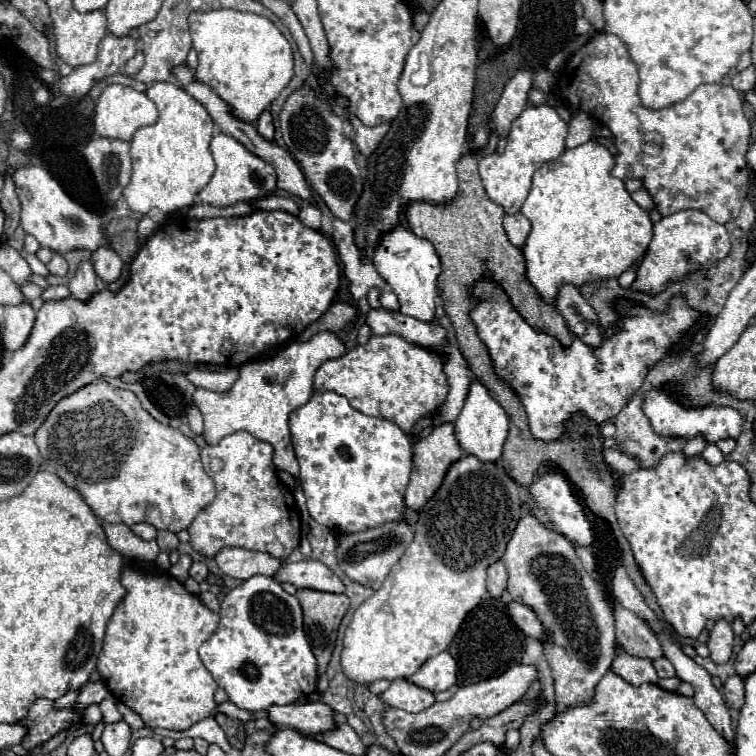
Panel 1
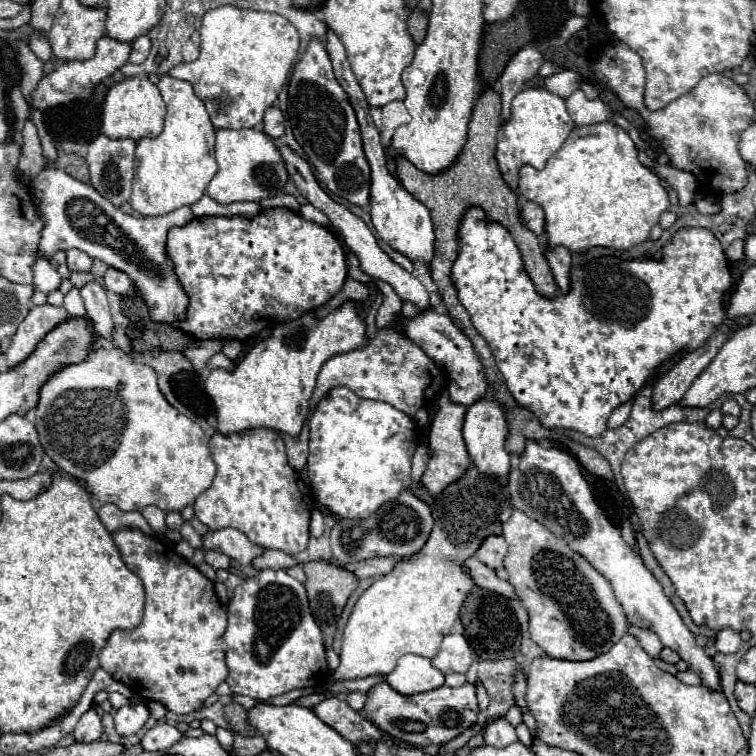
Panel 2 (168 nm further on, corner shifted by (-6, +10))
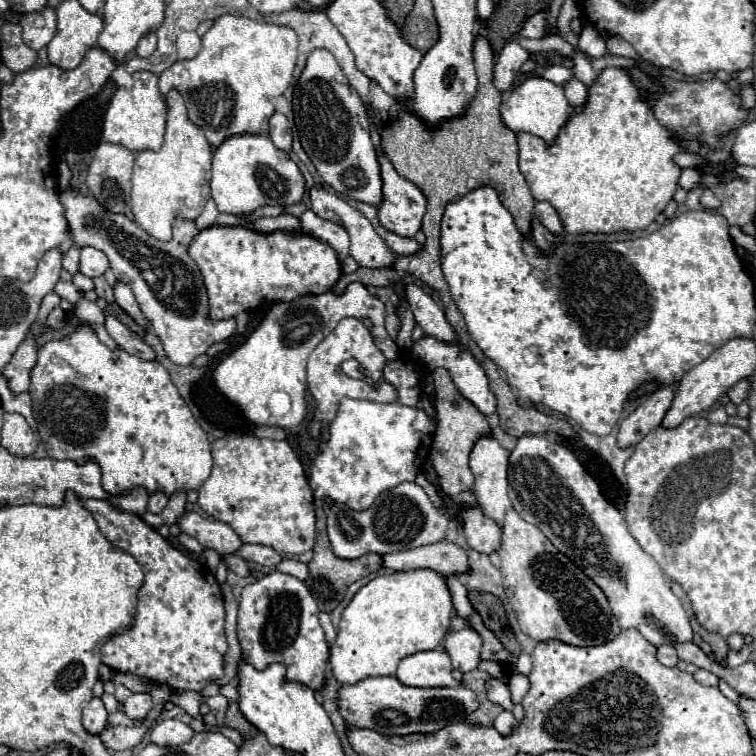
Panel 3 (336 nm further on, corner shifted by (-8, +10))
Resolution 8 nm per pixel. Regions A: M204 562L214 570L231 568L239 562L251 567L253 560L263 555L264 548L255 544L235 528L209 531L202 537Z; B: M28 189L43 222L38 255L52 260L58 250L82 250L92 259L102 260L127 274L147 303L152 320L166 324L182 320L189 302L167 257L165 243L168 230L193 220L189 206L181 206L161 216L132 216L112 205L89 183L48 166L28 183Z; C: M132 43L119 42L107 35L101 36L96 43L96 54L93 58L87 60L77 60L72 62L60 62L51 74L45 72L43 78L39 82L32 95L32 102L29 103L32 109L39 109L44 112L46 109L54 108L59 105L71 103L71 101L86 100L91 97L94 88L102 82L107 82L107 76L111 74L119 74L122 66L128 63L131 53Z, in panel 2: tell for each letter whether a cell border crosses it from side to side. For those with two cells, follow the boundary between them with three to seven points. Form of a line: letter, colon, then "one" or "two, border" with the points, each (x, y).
A: two, border (204, 551), (206, 549), (214, 549), (223, 553), (232, 562)
B: one
C: one

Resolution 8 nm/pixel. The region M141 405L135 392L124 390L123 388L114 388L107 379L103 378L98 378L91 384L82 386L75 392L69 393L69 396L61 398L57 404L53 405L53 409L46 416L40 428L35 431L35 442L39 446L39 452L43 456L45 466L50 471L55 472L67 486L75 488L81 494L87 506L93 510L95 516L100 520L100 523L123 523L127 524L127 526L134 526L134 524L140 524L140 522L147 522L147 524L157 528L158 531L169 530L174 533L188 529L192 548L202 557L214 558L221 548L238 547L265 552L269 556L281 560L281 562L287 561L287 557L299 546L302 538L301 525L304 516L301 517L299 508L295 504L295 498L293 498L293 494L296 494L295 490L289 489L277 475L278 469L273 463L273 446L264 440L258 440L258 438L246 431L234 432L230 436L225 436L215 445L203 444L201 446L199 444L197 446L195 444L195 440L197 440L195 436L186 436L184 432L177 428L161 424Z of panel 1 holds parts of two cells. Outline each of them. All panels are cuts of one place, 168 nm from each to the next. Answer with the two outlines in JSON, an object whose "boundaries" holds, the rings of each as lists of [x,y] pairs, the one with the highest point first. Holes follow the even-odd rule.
{"boundaries":[[[[98,378],[53,405],[43,424],[35,431],[35,442],[45,466],[81,494],[100,523],[134,526],[147,522],[158,531],[177,533],[188,529],[197,513],[213,502],[215,484],[205,472],[200,458],[201,444],[195,444],[197,438],[161,424],[141,405],[135,392],[114,388],[107,379]]],[[[246,431],[225,436],[215,445],[203,444],[201,446],[200,458],[205,472],[215,484],[216,496],[211,504],[207,504],[201,512],[197,513],[197,517],[188,528],[192,548],[199,555],[214,558],[221,548],[238,547],[265,552],[284,562],[299,546],[304,516],[301,517],[299,508],[295,504],[295,498],[293,498],[293,494],[296,494],[295,490],[289,489],[277,475],[278,469],[273,463],[273,454],[274,448],[271,444],[258,440]]]]}

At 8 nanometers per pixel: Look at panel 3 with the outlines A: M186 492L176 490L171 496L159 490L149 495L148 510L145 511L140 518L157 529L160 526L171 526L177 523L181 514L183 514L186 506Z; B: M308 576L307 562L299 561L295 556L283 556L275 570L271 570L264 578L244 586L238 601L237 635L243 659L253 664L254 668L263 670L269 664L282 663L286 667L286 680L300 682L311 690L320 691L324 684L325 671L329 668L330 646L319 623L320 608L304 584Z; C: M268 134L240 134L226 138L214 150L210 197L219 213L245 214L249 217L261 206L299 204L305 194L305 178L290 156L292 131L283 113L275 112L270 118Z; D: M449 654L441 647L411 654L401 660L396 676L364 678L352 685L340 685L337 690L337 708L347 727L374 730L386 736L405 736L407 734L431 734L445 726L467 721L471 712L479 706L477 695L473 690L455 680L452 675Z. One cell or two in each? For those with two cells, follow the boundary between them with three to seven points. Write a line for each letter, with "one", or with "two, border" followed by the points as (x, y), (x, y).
A: two, border (170, 496), (164, 508), (158, 513), (152, 513), (148, 508)
B: two, border (275, 570), (288, 573), (303, 581)
C: two, border (268, 134), (270, 140), (277, 147), (288, 153)
D: two, border (395, 676), (406, 685), (420, 687), (459, 685)

